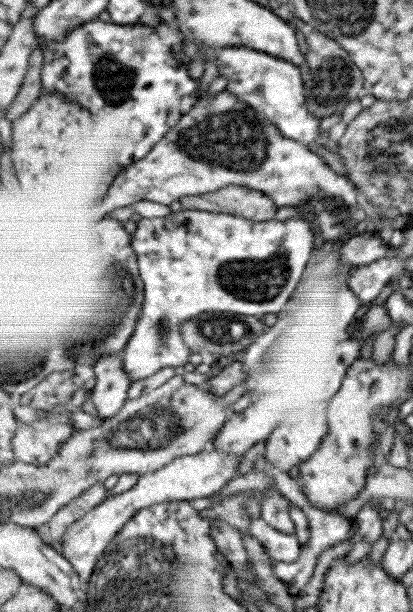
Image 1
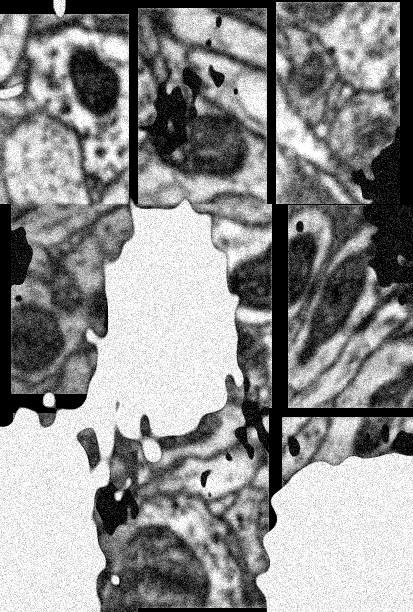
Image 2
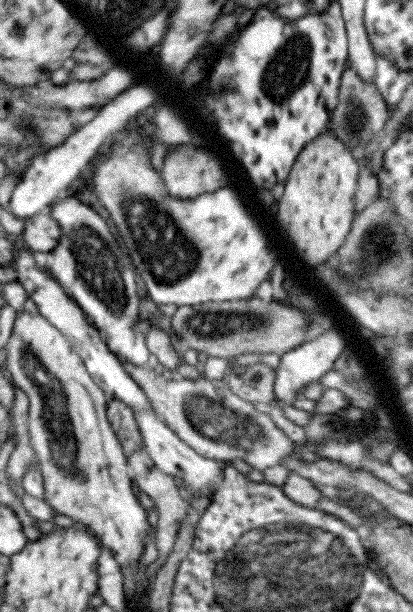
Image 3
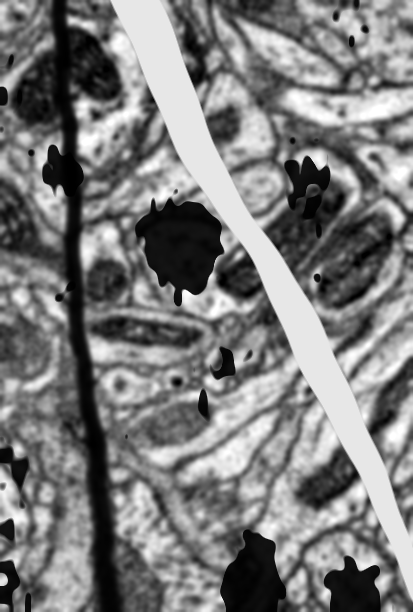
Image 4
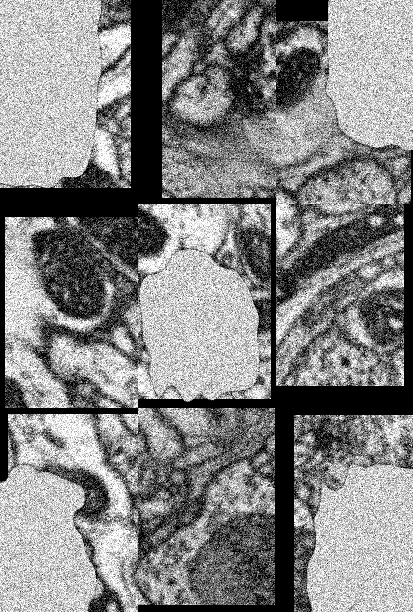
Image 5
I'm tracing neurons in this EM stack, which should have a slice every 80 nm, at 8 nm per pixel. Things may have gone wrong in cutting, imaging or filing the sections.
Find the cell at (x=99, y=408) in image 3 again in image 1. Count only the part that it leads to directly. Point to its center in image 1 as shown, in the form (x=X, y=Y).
(x=362, y=422)

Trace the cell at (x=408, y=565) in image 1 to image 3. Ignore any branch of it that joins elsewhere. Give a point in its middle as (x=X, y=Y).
(x=0, y=530)

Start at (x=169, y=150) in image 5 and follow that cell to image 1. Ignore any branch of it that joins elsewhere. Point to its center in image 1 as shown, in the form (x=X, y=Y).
(x=249, y=204)

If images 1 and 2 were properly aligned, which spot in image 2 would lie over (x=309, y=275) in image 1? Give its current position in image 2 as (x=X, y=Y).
(x=324, y=276)

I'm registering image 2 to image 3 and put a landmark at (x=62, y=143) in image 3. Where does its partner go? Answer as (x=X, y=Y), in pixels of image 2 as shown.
(x=351, y=158)

